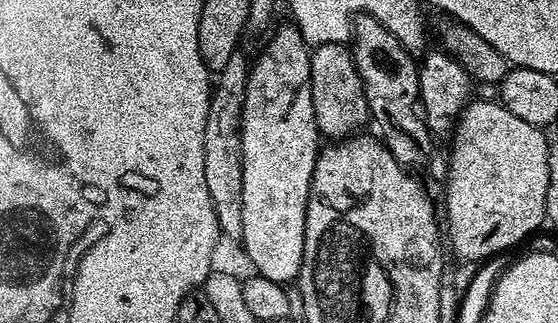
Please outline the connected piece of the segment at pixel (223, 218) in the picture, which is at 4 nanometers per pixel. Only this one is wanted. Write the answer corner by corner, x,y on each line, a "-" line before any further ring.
238,49
230,55
226,66
217,72
210,111
207,113
205,136
203,137
203,168
207,192
219,223
220,232
226,238
243,238
242,233
242,159
241,159
241,115
245,105
246,81
250,66

